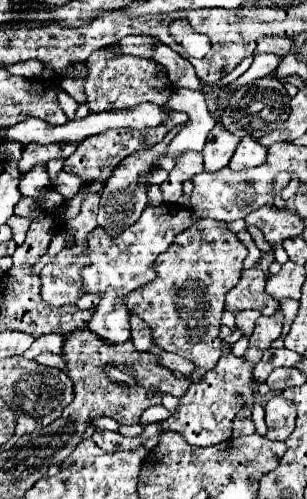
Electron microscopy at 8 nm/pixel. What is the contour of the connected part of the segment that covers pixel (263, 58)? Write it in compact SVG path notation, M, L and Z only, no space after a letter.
M256 54L252 66L250 66L250 68L248 68L236 82L232 82L230 92L234 92L238 86L244 86L244 84L254 82L256 78L262 78L262 76L272 74L272 72L278 68L278 62L280 62L280 60L274 58L272 54Z

